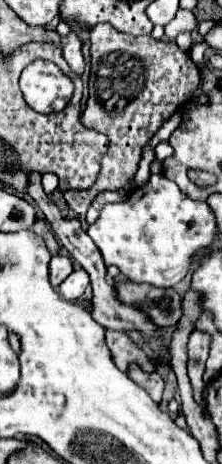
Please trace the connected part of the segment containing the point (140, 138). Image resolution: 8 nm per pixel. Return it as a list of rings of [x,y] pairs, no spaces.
[[[111,24],[93,26],[89,100],[81,120],[87,128],[107,134],[109,150],[101,160],[97,182],[89,190],[67,190],[63,194],[69,208],[79,216],[85,216],[89,204],[99,192],[121,190],[135,176],[147,142],[181,108],[197,86],[197,66],[175,42],[157,40],[153,36],[127,36],[111,28]]]

